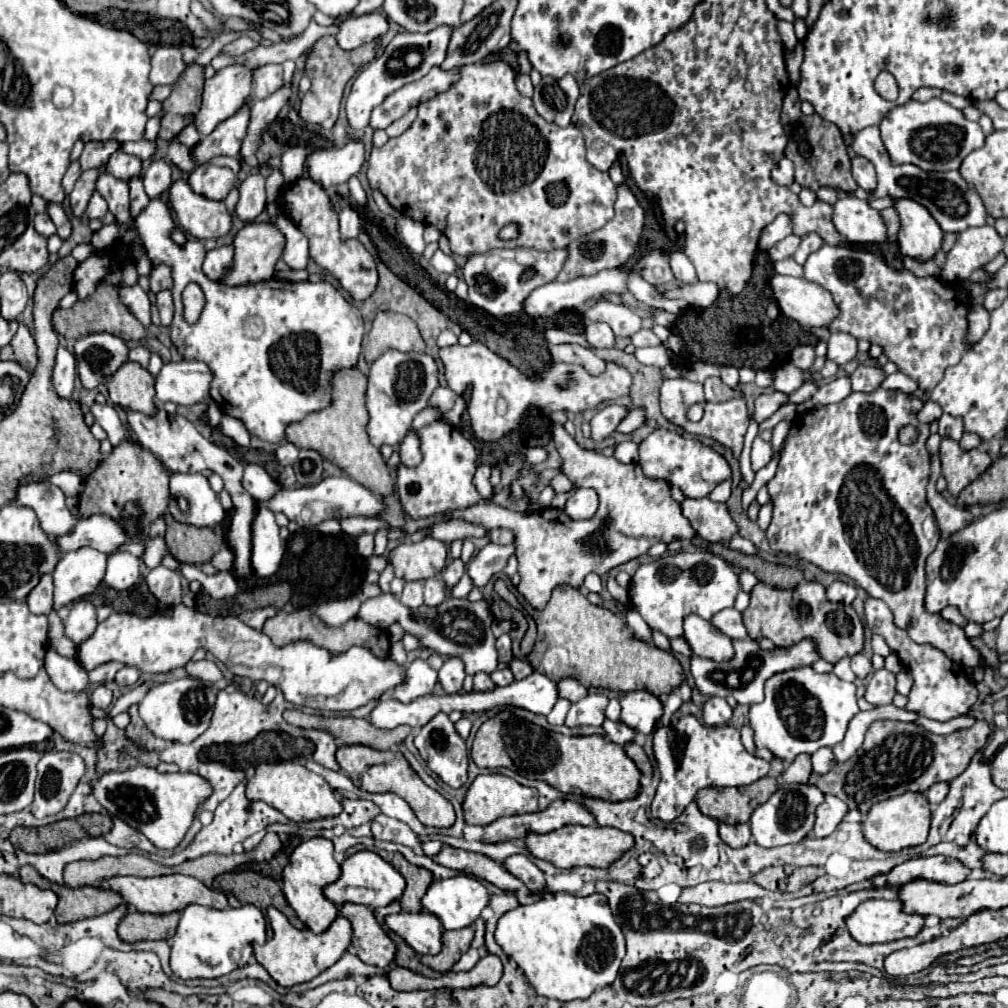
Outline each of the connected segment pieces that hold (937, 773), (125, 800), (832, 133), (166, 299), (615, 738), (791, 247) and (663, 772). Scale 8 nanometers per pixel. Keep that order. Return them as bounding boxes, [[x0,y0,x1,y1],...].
[[809,720,991,814],[93,766,211,850],[781,88,859,194],[157,290,173,326],[603,718,635,746],[767,234,801,262],[651,716,769,822]]

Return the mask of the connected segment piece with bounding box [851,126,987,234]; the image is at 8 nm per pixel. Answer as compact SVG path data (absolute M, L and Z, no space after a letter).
M867 126L867 128L859 130L853 136L851 146L853 146L855 154L871 160L875 170L877 170L879 186L873 192L873 198L883 198L887 194L895 196L895 198L913 198L919 204L923 204L925 208L929 208L929 212L939 222L943 232L957 232L959 234L971 226L983 226L985 224L987 210L983 206L981 196L971 188L965 190L965 180L957 170L955 172L923 172L921 168L917 168L913 164L901 164L901 166L891 164L887 152L883 148L883 142L879 138L877 126Z

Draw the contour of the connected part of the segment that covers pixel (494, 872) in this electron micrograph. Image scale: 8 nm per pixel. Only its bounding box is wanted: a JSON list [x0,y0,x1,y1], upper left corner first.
[433,846,523,892]

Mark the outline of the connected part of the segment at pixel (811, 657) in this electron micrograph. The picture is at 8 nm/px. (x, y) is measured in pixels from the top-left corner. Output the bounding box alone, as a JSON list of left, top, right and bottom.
[691,638,819,704]

